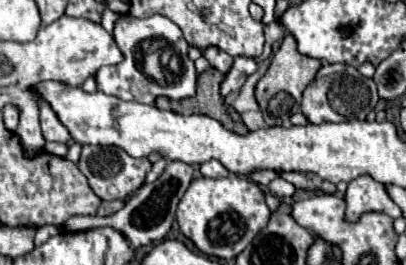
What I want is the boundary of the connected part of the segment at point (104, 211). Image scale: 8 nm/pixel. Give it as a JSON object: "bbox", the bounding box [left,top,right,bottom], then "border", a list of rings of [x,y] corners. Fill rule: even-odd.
{"bbox":[96,199,126,217],"border":[[[122,199],[122,201],[102,201],[100,207],[98,207],[98,211],[96,211],[96,215],[98,215],[98,217],[112,215],[112,213],[116,213],[124,203],[126,203],[126,199]]]}

